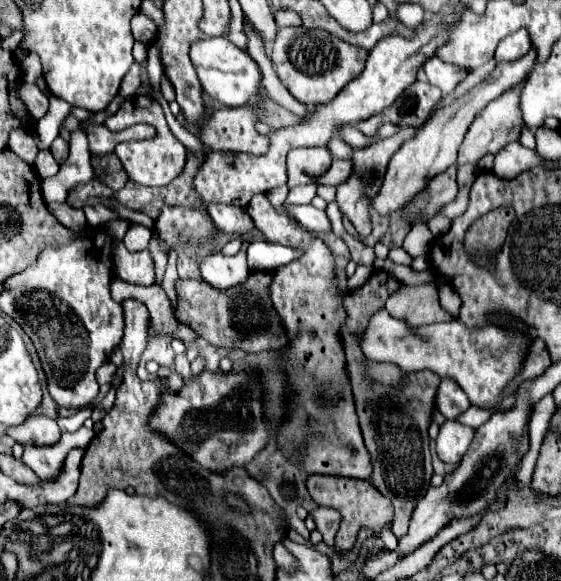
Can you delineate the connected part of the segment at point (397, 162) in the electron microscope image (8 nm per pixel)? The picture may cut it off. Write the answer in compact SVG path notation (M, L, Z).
M531 48L525 56L521 56L521 60L497 62L495 70L481 82L481 86L475 86L467 94L455 98L453 102L439 106L431 114L431 118L419 128L419 132L413 138L409 138L405 144L401 144L401 148L391 158L383 186L381 186L379 194L373 198L373 208L383 216L405 208L405 204L409 200L413 200L415 194L419 194L421 190L427 188L427 182L433 176L437 176L445 168L453 166L453 160L457 158L459 144L463 142L465 132L467 132L469 124L473 122L473 118L477 116L477 112L481 112L491 100L499 98L503 92L509 92L515 86L519 86L521 82L525 82L527 76L531 74L535 62L537 62L537 50L535 48Z

